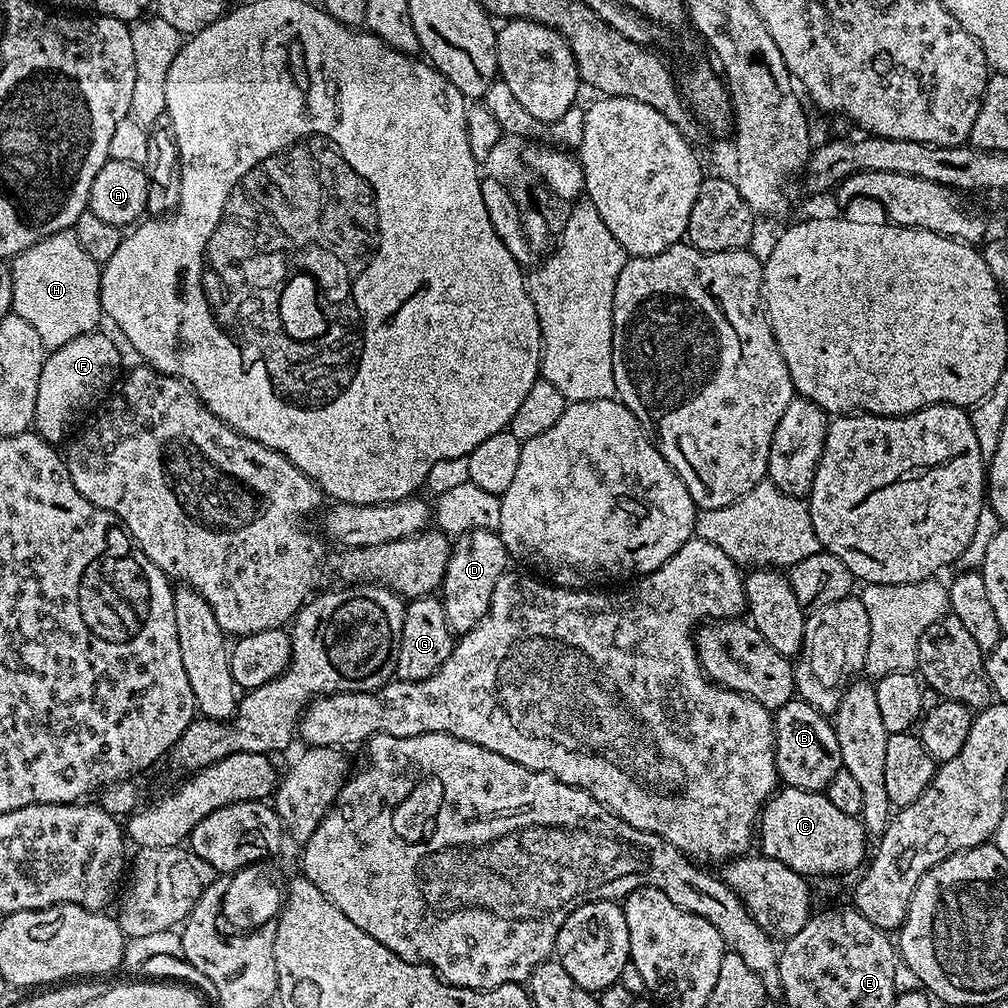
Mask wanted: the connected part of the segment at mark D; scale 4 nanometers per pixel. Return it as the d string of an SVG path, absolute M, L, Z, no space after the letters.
M470 530L455 537L442 585L446 622L453 633L469 632L482 622L490 610L494 586L498 586L498 578L502 578L502 574L509 571L509 568L510 557L499 531Z

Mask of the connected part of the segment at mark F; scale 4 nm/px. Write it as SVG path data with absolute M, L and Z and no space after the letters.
M103 330L87 332L72 338L66 346L51 349L44 357L42 374L38 378L38 402L34 402L36 435L53 446L59 445L59 440L73 431L72 424L81 423L80 415L96 399L101 399L100 391L111 389L117 383L119 368L120 348Z

